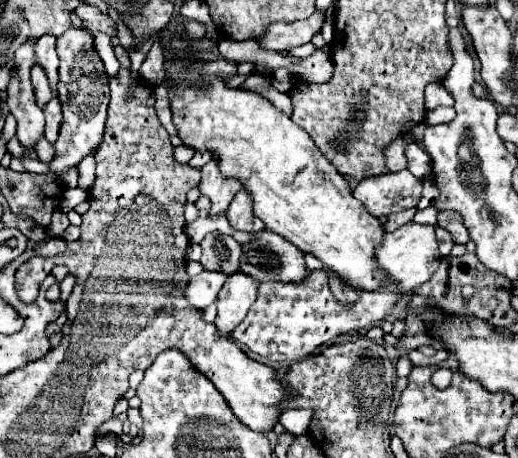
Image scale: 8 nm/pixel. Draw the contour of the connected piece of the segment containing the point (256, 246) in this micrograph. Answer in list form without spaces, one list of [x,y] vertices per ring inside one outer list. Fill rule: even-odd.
[[[273,231],[255,233],[255,241],[243,245],[241,253],[241,271],[255,281],[279,281],[279,283],[301,283],[307,279],[309,269],[303,259],[303,251],[299,251],[293,243],[287,243],[283,237],[275,235]]]

